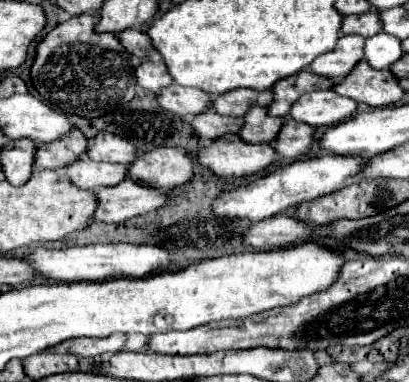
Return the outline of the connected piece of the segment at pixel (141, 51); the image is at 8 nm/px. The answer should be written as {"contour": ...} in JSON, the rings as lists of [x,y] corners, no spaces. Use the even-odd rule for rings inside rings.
{"contour":[[[125,29],[117,35],[117,39],[121,41],[121,45],[129,51],[129,55],[133,57],[139,57],[139,59],[145,59],[149,55],[153,55],[153,45],[151,45],[151,39],[145,31],[139,31],[139,29]]]}

